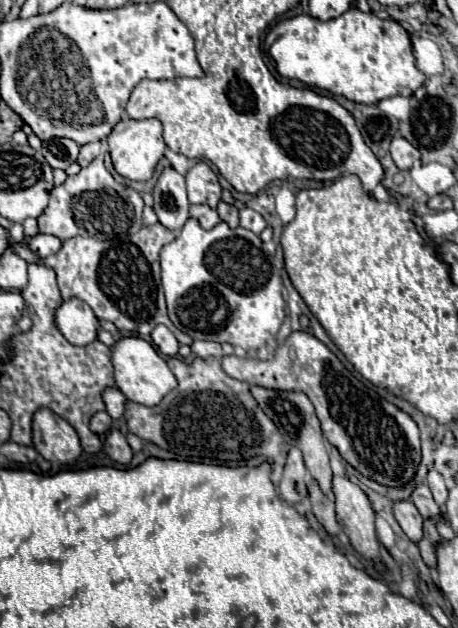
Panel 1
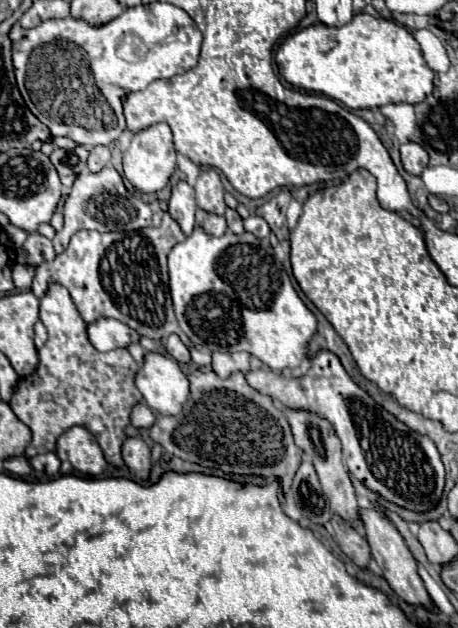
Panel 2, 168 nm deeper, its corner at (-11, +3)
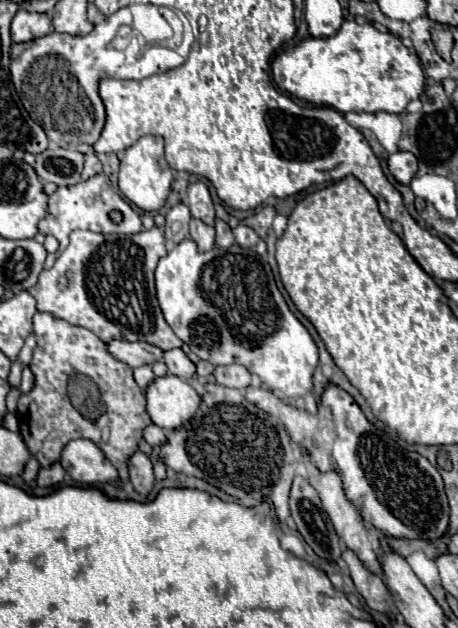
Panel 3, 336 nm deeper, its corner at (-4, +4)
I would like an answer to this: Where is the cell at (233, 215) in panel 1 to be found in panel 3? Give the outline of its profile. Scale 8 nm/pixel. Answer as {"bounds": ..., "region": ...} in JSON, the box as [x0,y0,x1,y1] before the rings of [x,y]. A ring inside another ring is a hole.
{"bounds":[214,219,234,249],"region":[[[216,219],[216,225],[214,227],[216,227],[216,245],[222,247],[222,249],[228,249],[234,243],[232,229],[222,219]]]}

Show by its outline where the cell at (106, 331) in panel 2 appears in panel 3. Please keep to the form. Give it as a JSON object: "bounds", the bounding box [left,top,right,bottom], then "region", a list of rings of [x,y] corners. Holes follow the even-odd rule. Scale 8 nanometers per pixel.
{"bounds":[106,341,162,369],"region":[[[110,341],[106,347],[116,359],[128,363],[132,369],[142,367],[142,365],[154,365],[156,361],[162,361],[162,349],[156,349],[142,341],[138,341],[138,343]]]}

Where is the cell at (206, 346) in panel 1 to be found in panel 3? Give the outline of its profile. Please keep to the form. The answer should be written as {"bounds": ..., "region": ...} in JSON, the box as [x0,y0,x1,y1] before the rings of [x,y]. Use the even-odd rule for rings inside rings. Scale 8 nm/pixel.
{"bounds":[214,365,252,389],"region":[[[226,365],[226,367],[216,367],[214,379],[218,385],[232,387],[232,389],[246,389],[252,383],[252,375],[248,369],[242,365]]]}

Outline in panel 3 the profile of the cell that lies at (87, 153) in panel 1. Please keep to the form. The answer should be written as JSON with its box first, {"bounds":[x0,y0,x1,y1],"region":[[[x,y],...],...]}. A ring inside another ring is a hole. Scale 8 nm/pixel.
{"bounds":[82,153,102,179],"region":[[[88,153],[88,155],[86,155],[86,165],[84,165],[82,179],[90,179],[92,175],[98,175],[98,173],[102,173],[102,163],[100,163],[100,159],[96,157],[96,153]]]}

